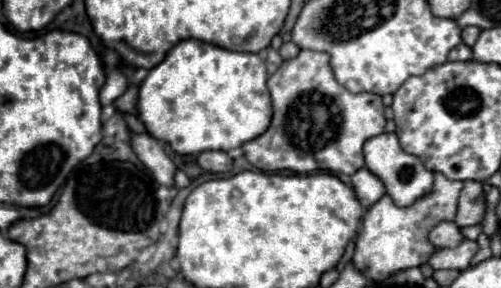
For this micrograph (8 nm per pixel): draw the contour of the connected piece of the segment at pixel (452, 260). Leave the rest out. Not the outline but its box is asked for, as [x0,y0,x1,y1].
[429,239,479,271]

